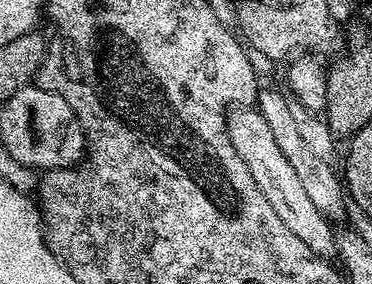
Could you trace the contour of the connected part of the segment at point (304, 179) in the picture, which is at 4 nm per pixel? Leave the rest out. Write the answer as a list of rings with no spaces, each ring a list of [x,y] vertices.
[[[260,91],[257,96],[257,111],[265,118],[265,122],[269,124],[269,130],[273,132],[273,139],[277,142],[277,146],[281,148],[281,154],[285,154],[286,161],[289,166],[293,166],[293,170],[297,174],[297,178],[301,181],[301,187],[305,189],[305,194],[309,194],[313,206],[317,206],[317,210],[321,210],[321,214],[328,218],[344,215],[343,200],[345,204],[345,188],[342,184],[340,175],[334,172],[331,164],[326,164],[318,159],[316,155],[305,146],[304,139],[297,132],[296,123],[293,122],[292,113],[288,106],[288,97],[282,96],[279,92],[263,92]]]

